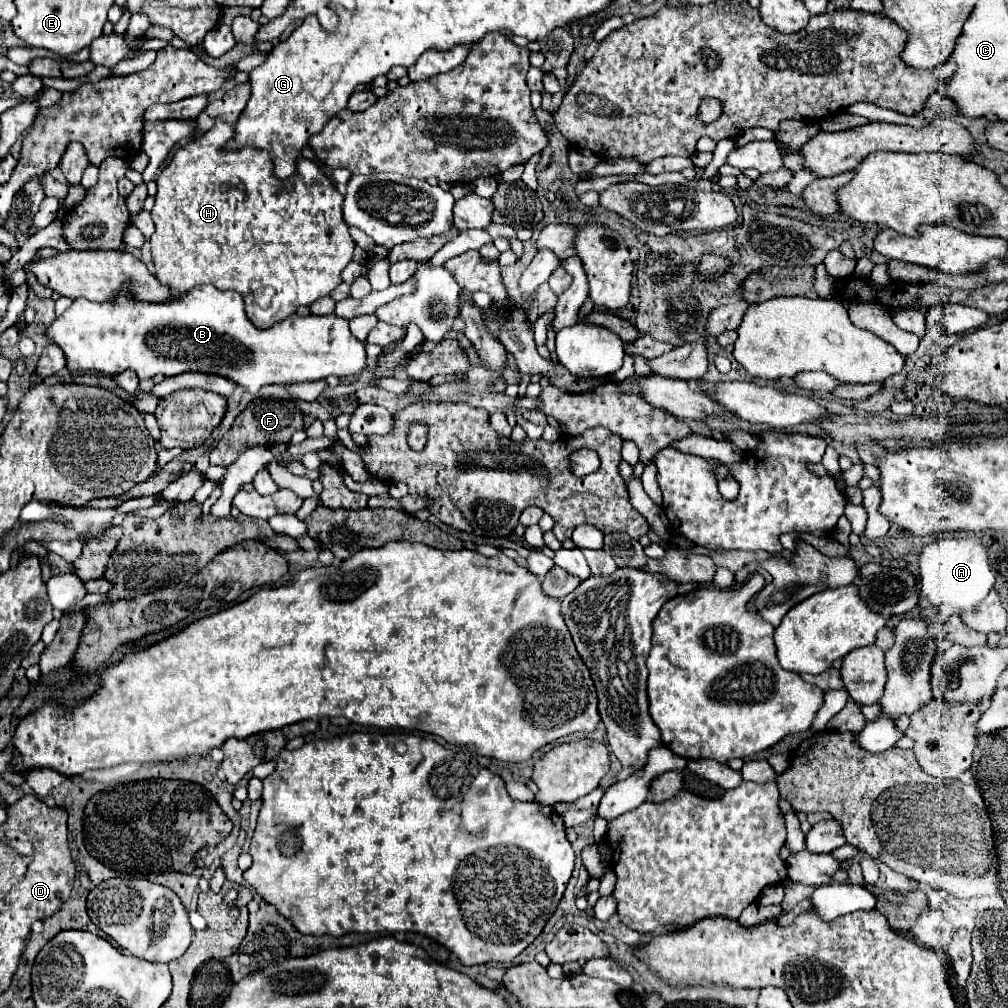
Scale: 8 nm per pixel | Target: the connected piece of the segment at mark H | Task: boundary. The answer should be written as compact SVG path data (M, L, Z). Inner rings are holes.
M217 122L207 134L193 138L193 142L175 152L169 166L157 178L157 196L151 212L155 232L149 242L157 280L163 286L177 294L197 284L235 290L245 300L247 318L259 328L269 328L295 314L299 306L311 306L317 298L329 296L341 284L341 272L353 260L357 244L343 222L343 196L327 176L321 182L321 172L313 164L301 164L307 158L299 158L299 174L279 180L269 168L267 152L253 148L223 152L221 146L231 136L233 126ZM269 288L271 296L261 300L259 292Z

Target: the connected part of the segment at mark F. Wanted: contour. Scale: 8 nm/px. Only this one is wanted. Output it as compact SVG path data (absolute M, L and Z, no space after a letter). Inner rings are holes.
M255 398L249 402L249 406L235 418L231 430L219 440L219 444L211 450L211 466L229 466L233 464L241 452L253 446L271 446L277 442L289 442L295 430L303 428L303 414L293 402L279 400L279 398Z

